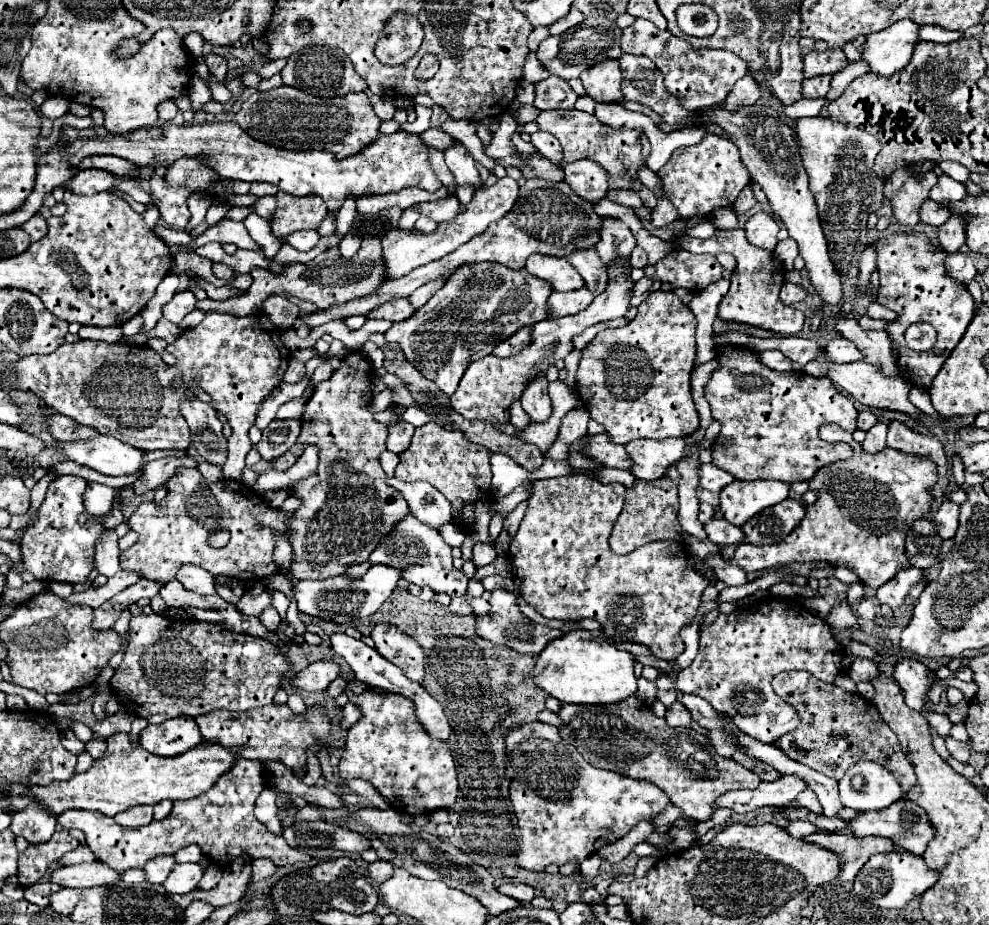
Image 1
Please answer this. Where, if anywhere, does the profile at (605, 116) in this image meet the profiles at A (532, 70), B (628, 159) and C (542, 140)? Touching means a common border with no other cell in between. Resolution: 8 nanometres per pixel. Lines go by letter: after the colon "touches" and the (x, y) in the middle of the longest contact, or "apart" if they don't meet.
A: apart
B: touches (612, 127)
C: apart

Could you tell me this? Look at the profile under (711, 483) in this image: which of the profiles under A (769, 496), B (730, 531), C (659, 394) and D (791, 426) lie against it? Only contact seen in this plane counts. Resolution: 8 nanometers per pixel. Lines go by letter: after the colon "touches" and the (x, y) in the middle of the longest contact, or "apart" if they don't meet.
A: touches (726, 485)
B: apart
C: apart
D: touches (723, 470)

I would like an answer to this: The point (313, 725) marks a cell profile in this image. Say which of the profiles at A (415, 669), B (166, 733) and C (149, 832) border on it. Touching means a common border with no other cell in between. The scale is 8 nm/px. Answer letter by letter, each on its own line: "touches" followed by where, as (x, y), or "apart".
A: apart
B: touches (198, 728)
C: touches (249, 758)

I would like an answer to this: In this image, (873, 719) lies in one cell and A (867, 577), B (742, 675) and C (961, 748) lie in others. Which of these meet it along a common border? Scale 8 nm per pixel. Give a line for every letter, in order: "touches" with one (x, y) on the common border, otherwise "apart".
A: apart
B: touches (790, 703)
C: apart

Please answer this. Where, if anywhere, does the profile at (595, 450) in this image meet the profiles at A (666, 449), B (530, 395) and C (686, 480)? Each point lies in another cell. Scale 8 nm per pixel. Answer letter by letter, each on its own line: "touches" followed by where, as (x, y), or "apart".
A: touches (629, 456)
B: apart
C: apart

